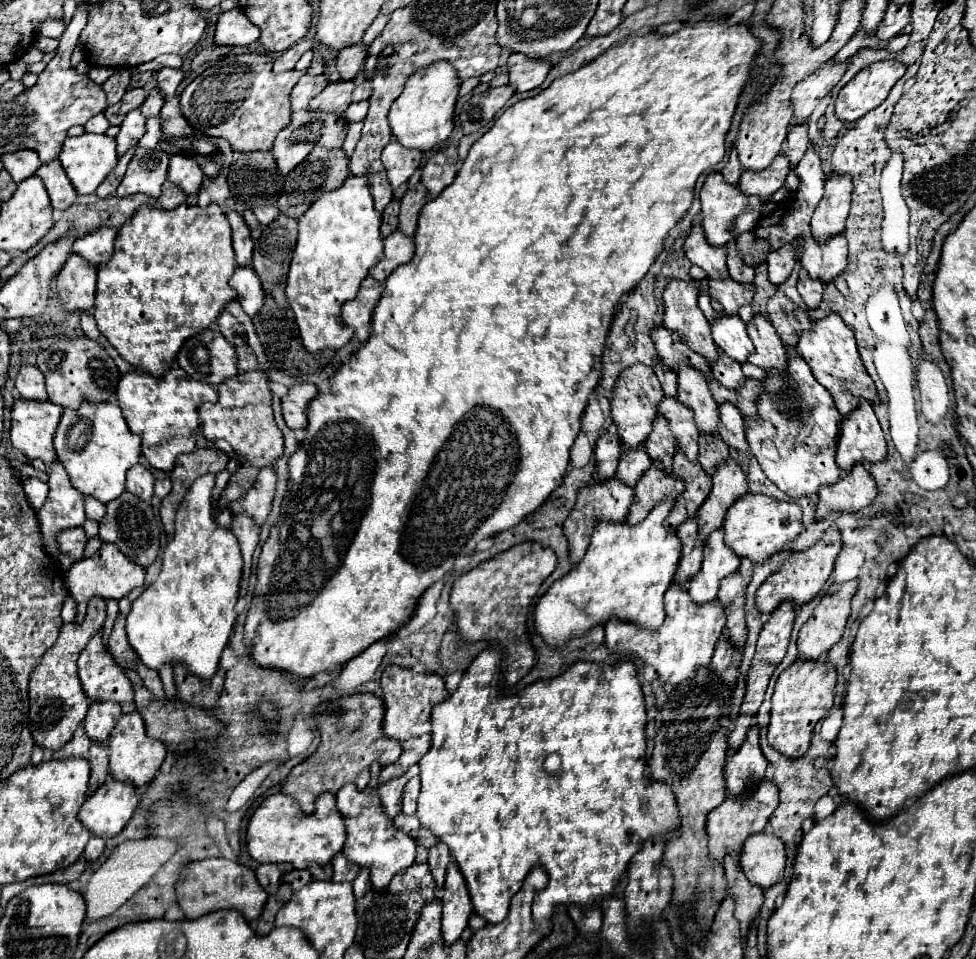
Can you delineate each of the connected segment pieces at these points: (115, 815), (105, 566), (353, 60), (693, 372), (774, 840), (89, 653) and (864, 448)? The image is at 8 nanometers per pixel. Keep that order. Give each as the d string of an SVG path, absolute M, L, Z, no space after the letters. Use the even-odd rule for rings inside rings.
M109 776L109 780L105 780L105 784L101 784L101 788L97 788L97 792L83 802L79 820L93 836L107 840L125 828L137 804L137 788L129 782L113 780Z
M103 544L93 558L83 558L73 564L73 568L65 576L65 584L69 588L69 594L77 600L75 624L81 624L85 618L85 608L93 596L99 596L103 600L121 600L133 588L139 588L145 584L145 570L133 564L125 554L121 554L117 546Z
M353 44L353 46L347 46L339 52L337 56L337 70L341 74L343 80L353 80L357 76L357 72L361 70L365 58L367 58L367 50L369 46L365 44Z
M681 364L681 372L677 372L677 382L677 398L695 412L695 422L699 430L717 430L719 404L717 400L713 400L703 372L697 372L697 368L689 368L689 364Z
M759 832L757 836L749 836L749 840L745 840L739 862L747 880L767 890L783 880L785 858L785 842L779 836Z
M95 634L79 654L79 678L89 700L133 702L133 686L107 652L101 634Z
M861 400L861 404L845 416L839 434L837 446L837 466L843 472L849 472L853 464L871 466L875 462L885 460L887 442L879 420L873 412L869 400Z

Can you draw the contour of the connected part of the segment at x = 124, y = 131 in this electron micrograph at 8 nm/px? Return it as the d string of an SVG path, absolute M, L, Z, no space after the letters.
M139 110L129 112L121 124L117 138L115 138L117 140L117 154L123 156L129 148L133 148L141 140L141 136L145 134L145 130L147 130L145 128L145 116Z

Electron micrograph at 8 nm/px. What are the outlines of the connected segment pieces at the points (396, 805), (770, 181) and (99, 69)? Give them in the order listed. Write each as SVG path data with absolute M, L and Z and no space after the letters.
M407 774L393 778L385 784L379 784L379 796L383 802L383 808L387 812L389 818L395 818L397 814L401 814L401 796L403 796L403 788L411 778Z
M777 154L773 164L761 172L743 170L739 188L745 194L753 194L759 198L769 198L773 192L785 186L785 178L789 174L789 158L785 154Z
M93 66L91 70L89 70L89 76L97 82L97 84L103 84L111 74L113 74L115 70L111 70L111 68L105 68L105 66Z

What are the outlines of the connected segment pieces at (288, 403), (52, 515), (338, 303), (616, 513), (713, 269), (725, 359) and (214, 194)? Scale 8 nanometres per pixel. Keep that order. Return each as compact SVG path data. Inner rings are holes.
M295 384L289 388L287 396L281 398L281 406L283 406L283 418L285 424L291 430L303 430L305 428L305 410L307 404L317 396L317 386L315 384Z
M55 460L49 466L49 496L41 510L37 510L39 526L43 532L43 538L47 542L47 550L57 556L57 532L65 528L83 526L85 522L85 510L83 502L85 496L81 496L69 482L69 476L65 476L65 468L59 460Z
M349 176L341 188L333 192L325 192L325 196L321 196L299 218L299 238L293 252L285 292L307 352L319 352L325 348L337 350L353 338L353 330L341 320L341 306L357 296L359 284L363 282L363 278L367 278L369 268L373 268L383 256L381 222L383 222L383 214L375 210L367 180L361 176Z
M617 478L595 480L591 484L585 484L585 488L581 488L581 492L577 494L575 508L573 508L573 512L565 520L565 536L569 540L569 558L571 558L573 564L577 564L583 558L583 554L587 552L593 528L601 520L623 522L625 516L627 516L627 512L629 512L629 506L631 506L633 498L635 498L635 490L629 488L627 484L621 484Z
M699 222L693 224L689 236L685 238L683 250L685 250L685 256L691 260L691 264L697 264L699 268L703 268L709 278L723 280L729 276L727 264L725 264L725 258L727 258L725 248L723 246L715 248L711 244L707 244L705 232Z
M719 352L717 362L711 366L713 376L725 386L725 388L737 388L743 384L745 376L741 372L741 364L729 360L729 356L725 356L723 352Z
M221 174L221 176L215 176L213 180L209 180L207 176L203 178L203 184L201 184L201 190L197 194L197 204L201 208L207 208L209 204L219 204L219 206L225 206L227 204L227 198L229 198L229 186L227 186L227 178Z

